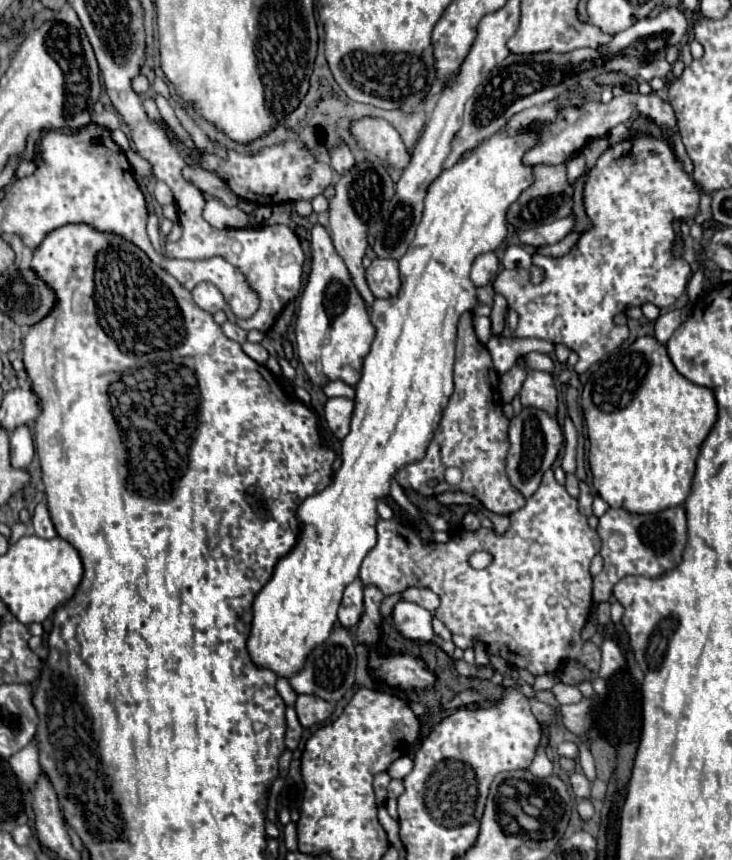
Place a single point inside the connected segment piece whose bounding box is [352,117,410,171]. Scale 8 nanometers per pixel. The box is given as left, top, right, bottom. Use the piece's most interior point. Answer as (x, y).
(377, 136)

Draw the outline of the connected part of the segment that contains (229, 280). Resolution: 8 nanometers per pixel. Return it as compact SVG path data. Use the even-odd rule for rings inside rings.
M212 257L206 261L176 261L176 281L186 287L194 289L202 281L214 283L230 309L240 319L250 319L260 305L258 293L248 285L246 277L230 265L222 257Z

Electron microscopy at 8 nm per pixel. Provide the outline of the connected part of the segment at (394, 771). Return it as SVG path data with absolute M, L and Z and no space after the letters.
M408 755L398 757L390 767L388 767L388 774L392 779L403 779L410 773L412 769L412 759Z

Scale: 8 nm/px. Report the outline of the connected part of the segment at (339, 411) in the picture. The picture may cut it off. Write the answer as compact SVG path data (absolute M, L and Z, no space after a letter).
M344 397L328 399L324 411L326 411L326 423L328 423L328 427L330 427L334 437L344 439L348 435L352 409L354 409L354 401L352 399L344 399Z

